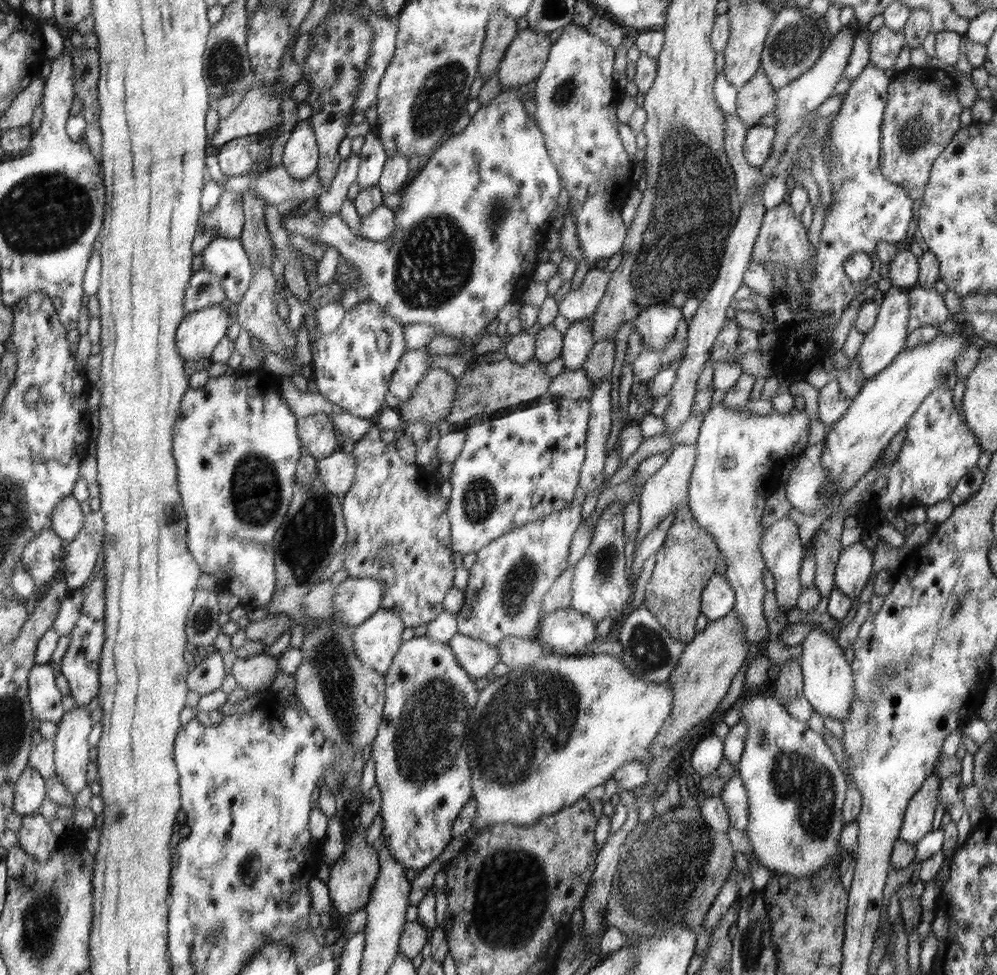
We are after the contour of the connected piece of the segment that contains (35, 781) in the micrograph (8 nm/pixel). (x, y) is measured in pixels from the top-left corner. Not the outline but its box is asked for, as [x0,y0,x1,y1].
[15,766,47,817]

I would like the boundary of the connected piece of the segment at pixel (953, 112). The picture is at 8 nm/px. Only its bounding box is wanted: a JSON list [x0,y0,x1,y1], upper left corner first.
[879,66,962,208]

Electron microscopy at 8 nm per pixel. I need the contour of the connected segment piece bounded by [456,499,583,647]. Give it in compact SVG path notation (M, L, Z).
M575 499L562 510L552 512L546 519L516 528L479 550L476 553L476 561L469 569L466 588L463 588L463 606L456 614L458 632L464 636L475 637L476 640L483 640L493 647L502 643L508 636L535 639L539 632L539 624L544 617L543 596L570 566L569 546L578 526L583 522L581 511L582 507Z

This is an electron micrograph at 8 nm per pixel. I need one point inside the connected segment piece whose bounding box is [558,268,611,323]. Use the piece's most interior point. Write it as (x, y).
(580, 303)

